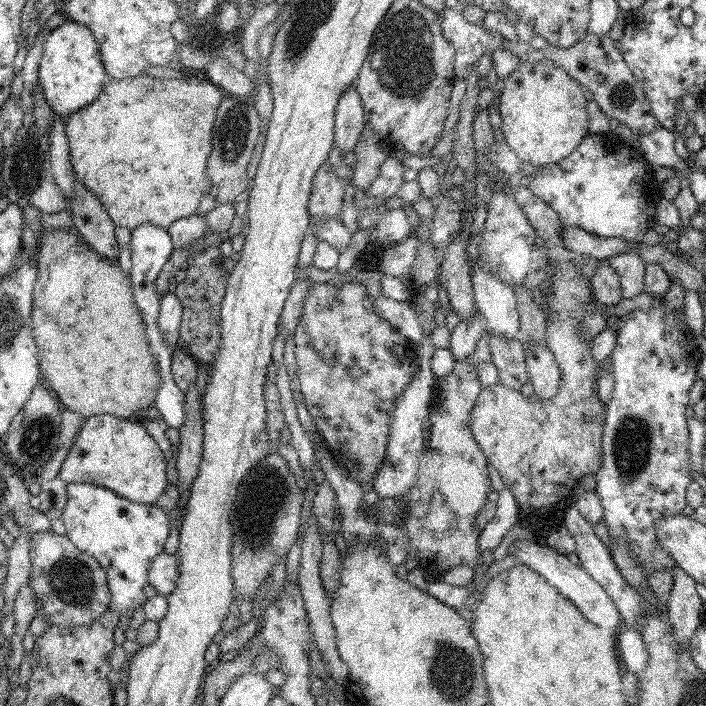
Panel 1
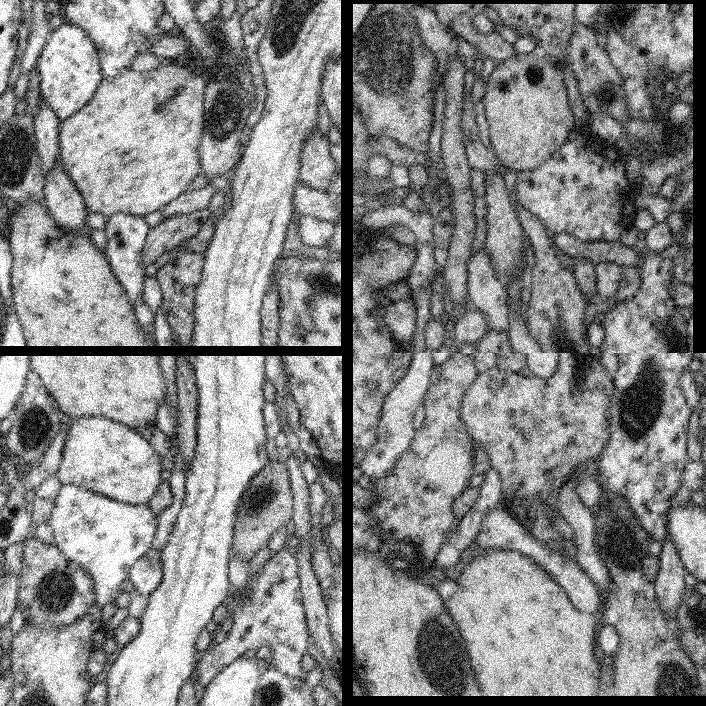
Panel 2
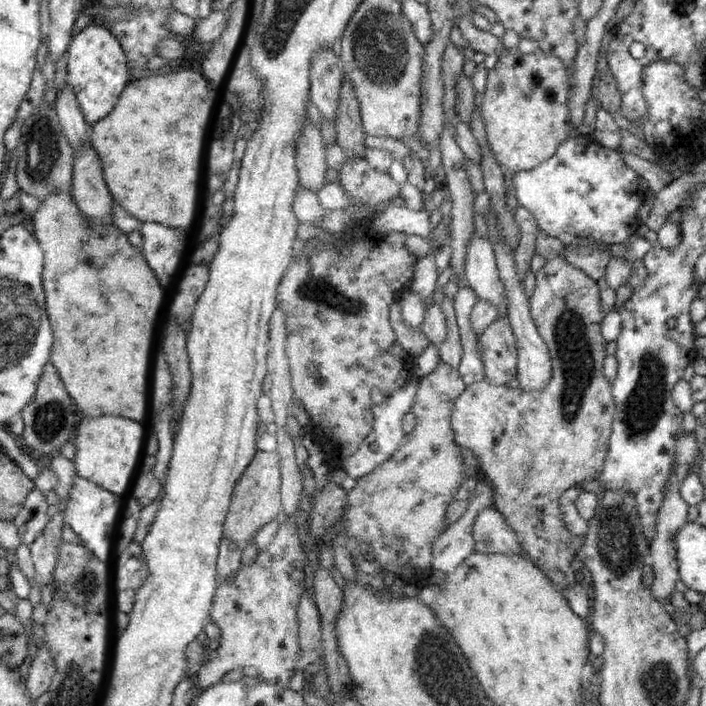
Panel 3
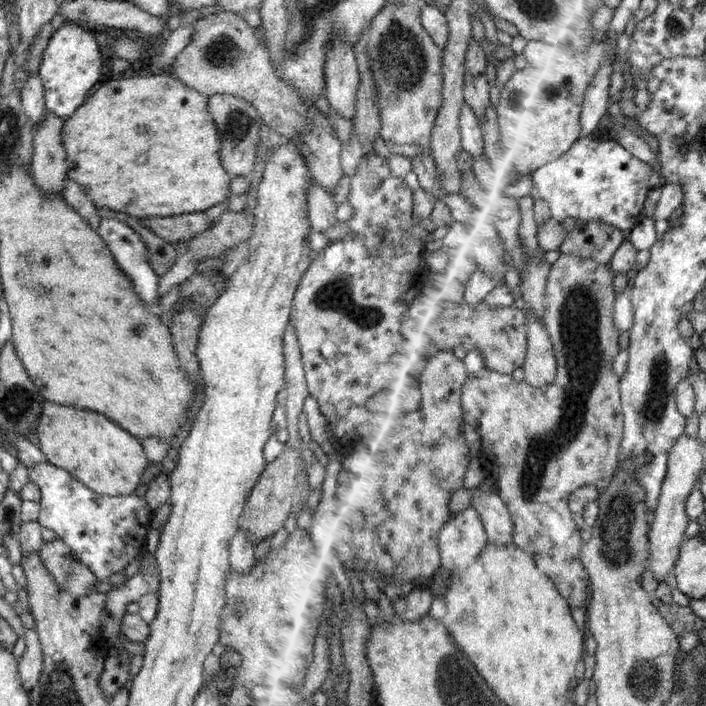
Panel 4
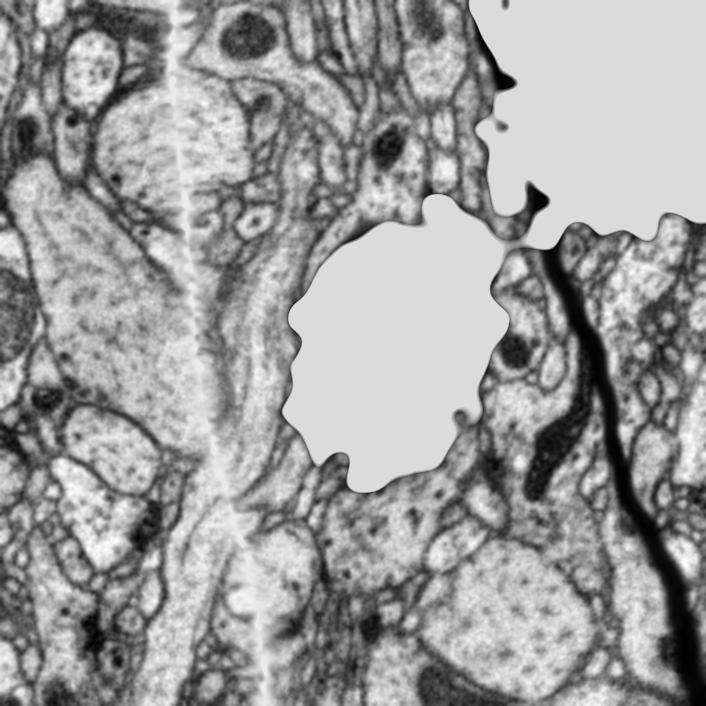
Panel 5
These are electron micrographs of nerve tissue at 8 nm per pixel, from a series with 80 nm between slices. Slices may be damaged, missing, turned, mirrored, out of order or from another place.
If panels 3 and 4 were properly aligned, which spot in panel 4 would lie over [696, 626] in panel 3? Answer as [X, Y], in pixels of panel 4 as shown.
[689, 626]

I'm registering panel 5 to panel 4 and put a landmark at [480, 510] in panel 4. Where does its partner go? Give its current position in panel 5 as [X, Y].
[485, 516]

